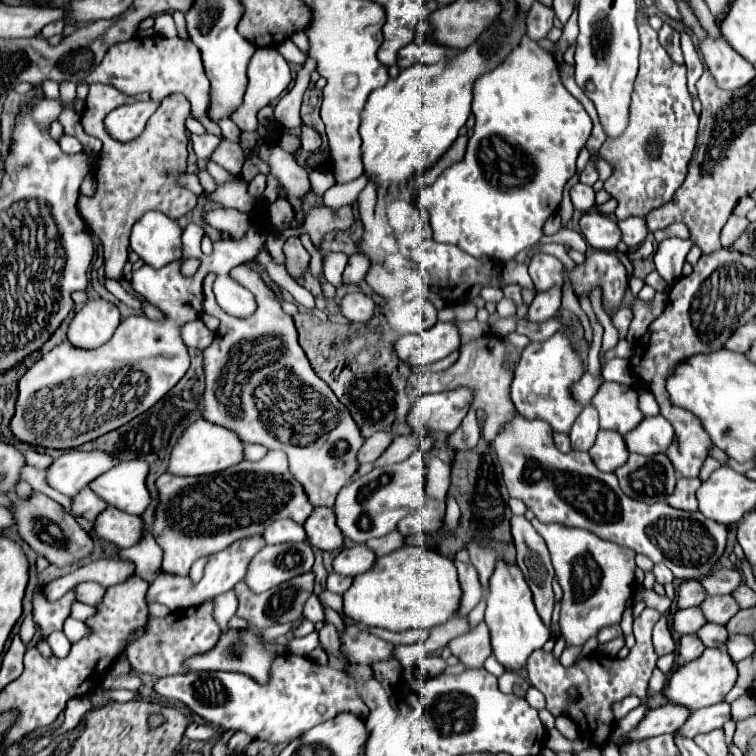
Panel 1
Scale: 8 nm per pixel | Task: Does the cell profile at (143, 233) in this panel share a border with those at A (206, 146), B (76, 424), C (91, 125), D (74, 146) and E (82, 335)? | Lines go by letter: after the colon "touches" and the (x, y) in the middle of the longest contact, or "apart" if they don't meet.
A: apart
B: touches (162, 266)
C: touches (140, 218)
D: apart
E: apart

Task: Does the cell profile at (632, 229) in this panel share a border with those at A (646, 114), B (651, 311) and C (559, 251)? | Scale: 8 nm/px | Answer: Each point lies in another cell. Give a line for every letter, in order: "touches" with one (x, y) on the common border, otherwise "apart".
A: touches (632, 216)
B: apart
C: apart

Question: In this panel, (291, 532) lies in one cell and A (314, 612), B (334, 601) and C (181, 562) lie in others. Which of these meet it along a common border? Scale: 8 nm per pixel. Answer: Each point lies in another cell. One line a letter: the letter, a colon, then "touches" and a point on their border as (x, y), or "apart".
A: apart
B: apart
C: touches (280, 519)

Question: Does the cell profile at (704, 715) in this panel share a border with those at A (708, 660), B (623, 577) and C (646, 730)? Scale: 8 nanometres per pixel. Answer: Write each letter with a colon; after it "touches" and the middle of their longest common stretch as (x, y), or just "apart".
A: touches (708, 706)
B: apart
C: touches (682, 724)

